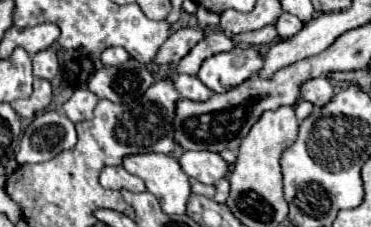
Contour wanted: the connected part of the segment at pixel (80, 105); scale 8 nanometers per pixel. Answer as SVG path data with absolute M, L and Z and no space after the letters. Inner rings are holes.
M77 89L73 97L63 105L63 111L73 123L87 121L93 117L93 109L97 101L99 101L97 95L93 95L89 89Z

